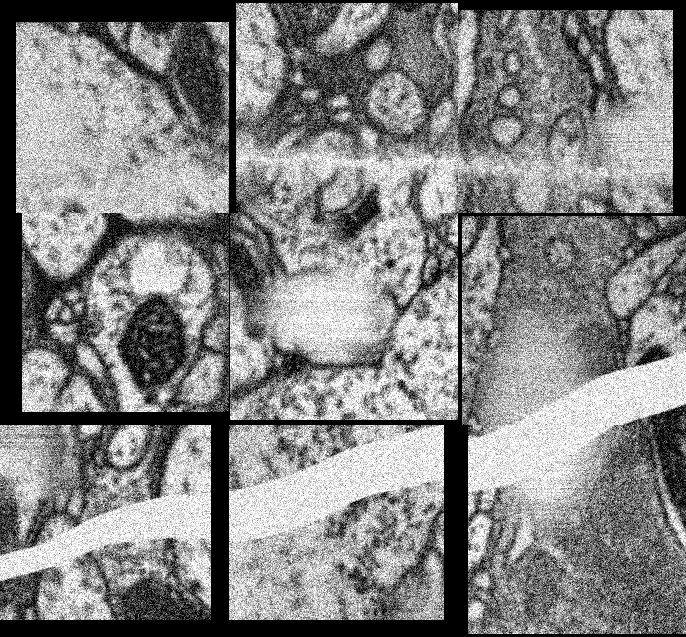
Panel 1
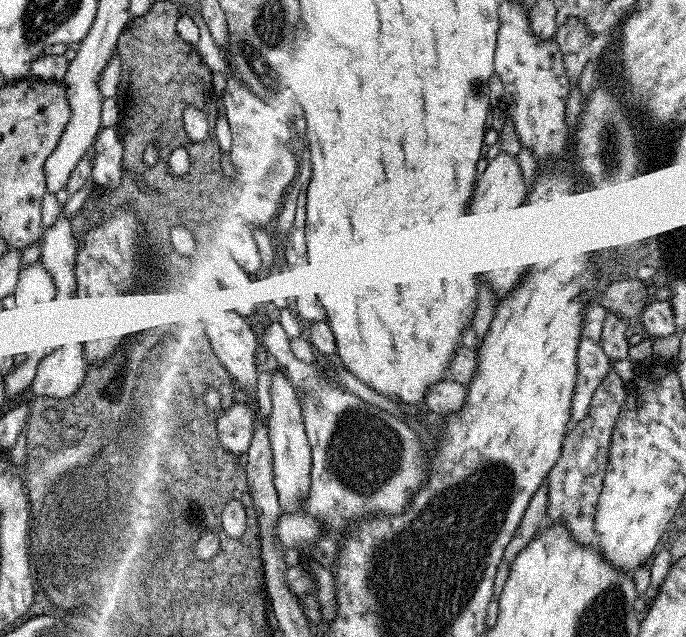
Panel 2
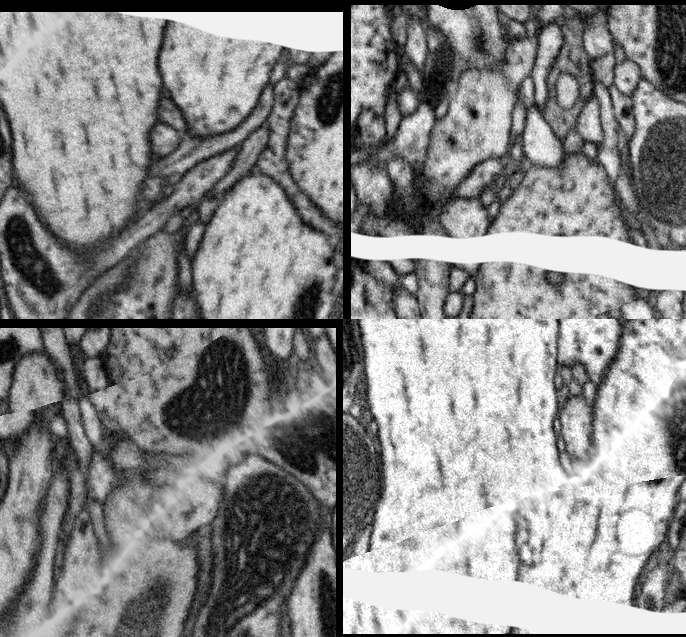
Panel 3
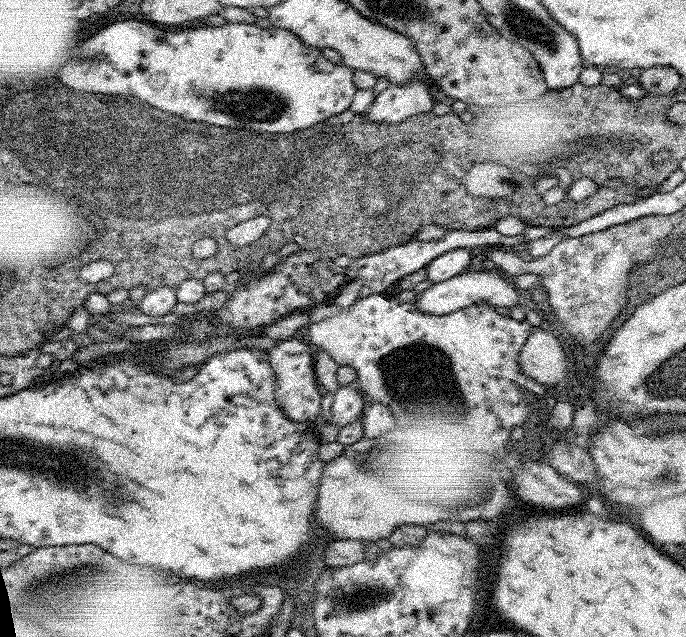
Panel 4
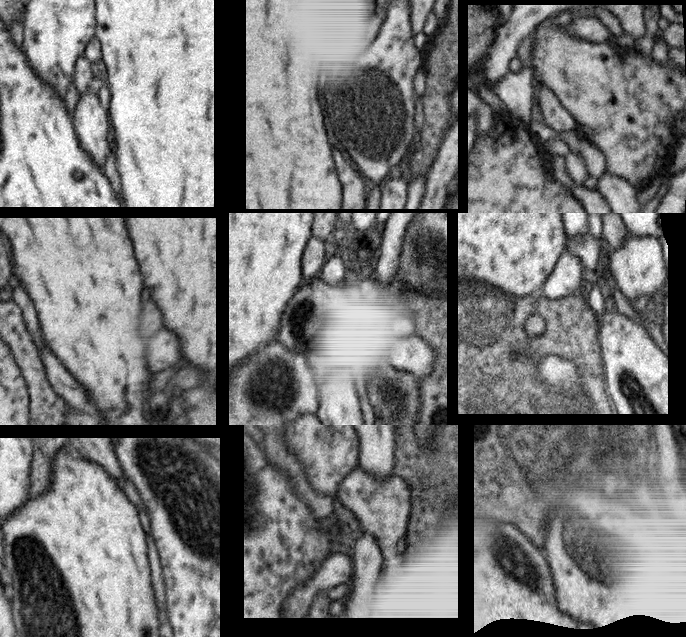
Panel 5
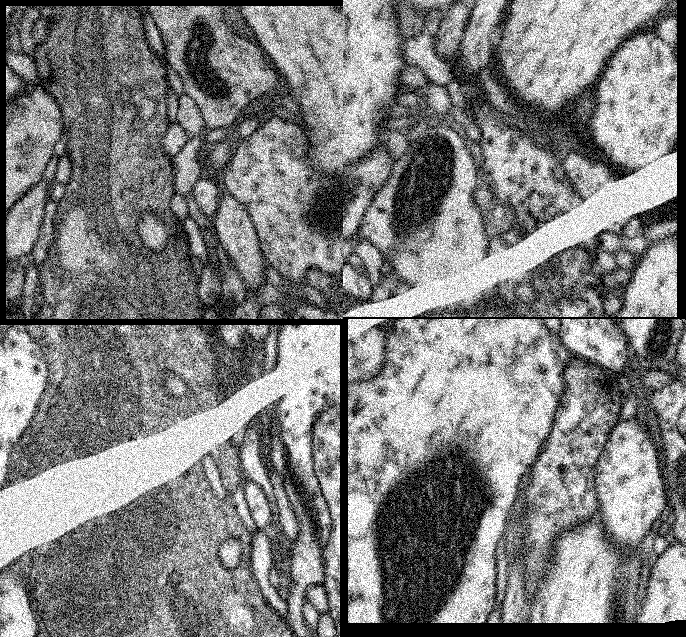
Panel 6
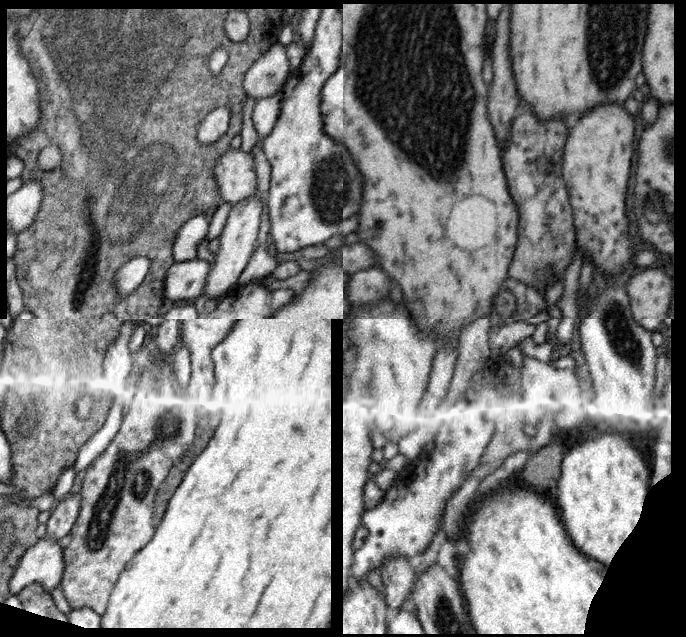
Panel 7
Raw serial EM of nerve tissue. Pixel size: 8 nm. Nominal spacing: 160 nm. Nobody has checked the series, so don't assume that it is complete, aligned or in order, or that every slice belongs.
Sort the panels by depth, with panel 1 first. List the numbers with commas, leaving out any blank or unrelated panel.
1, 4, 6, 7, 2, 5, 3

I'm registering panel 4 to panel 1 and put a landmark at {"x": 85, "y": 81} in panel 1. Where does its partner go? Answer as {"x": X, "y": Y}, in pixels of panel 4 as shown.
{"x": 641, "y": 588}

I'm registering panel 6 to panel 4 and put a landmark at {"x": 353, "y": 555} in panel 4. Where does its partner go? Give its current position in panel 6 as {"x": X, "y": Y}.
{"x": 503, "y": 311}

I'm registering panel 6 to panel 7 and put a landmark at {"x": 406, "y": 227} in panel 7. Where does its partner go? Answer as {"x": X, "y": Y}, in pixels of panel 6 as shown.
{"x": 454, "y": 343}

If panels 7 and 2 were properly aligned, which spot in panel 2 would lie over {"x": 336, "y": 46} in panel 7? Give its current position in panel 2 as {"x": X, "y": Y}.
{"x": 319, "y": 587}

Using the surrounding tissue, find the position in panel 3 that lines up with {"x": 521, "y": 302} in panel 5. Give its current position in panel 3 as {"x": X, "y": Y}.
{"x": 127, "y": 451}

